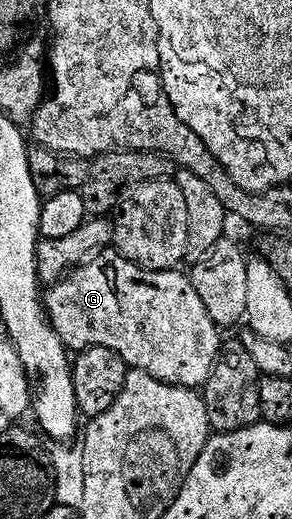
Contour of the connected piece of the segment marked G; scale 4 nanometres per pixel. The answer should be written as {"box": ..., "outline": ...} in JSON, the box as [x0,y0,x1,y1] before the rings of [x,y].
{"box":[43,248,222,388],"outline":[[[109,248],[68,271],[59,282],[51,283],[43,295],[44,308],[69,351],[79,352],[95,346],[110,348],[110,352],[122,356],[129,368],[146,372],[154,380],[171,386],[200,388],[208,381],[220,354],[222,330],[210,320],[210,312],[206,312],[206,304],[202,304],[202,296],[198,296],[191,277],[180,273],[179,269],[144,270]]]}

